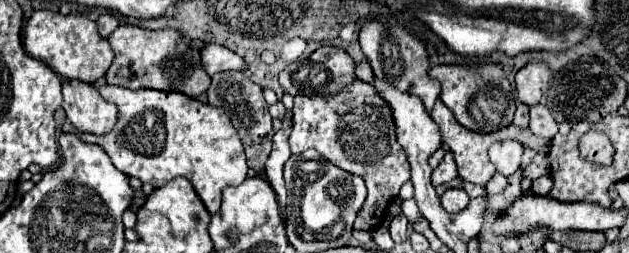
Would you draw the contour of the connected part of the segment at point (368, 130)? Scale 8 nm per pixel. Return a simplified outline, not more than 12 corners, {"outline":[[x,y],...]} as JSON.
{"outline":[[371,84],[295,96],[289,146],[365,180],[357,230],[411,178]]}

